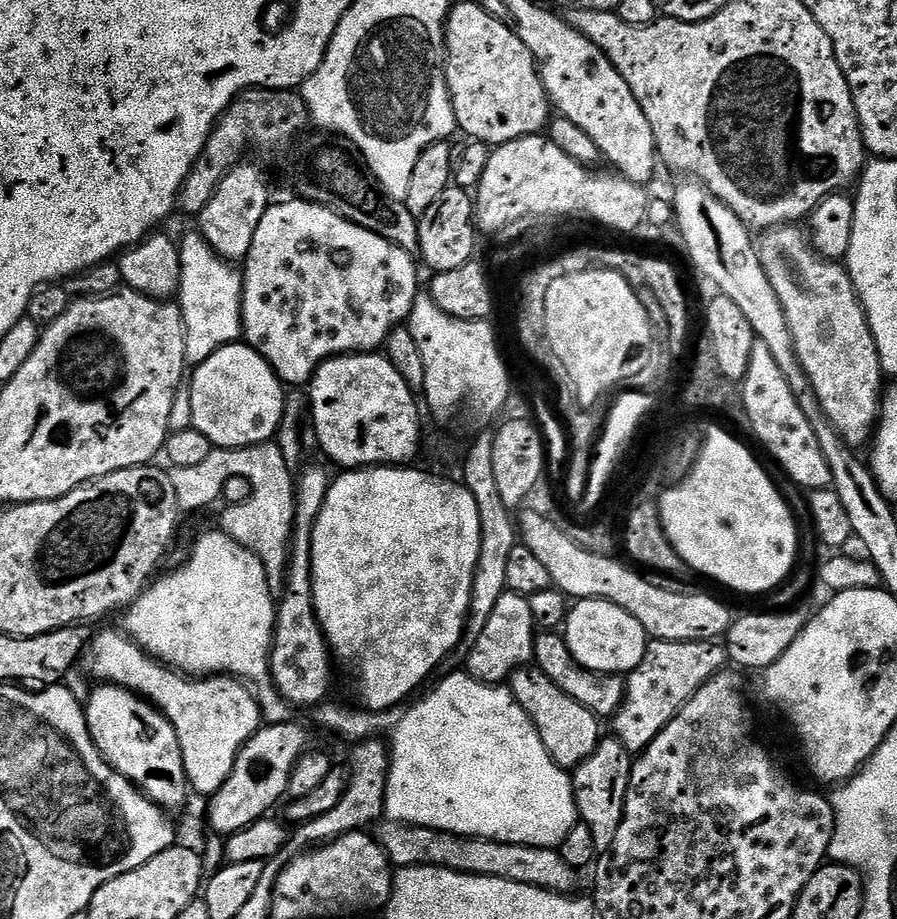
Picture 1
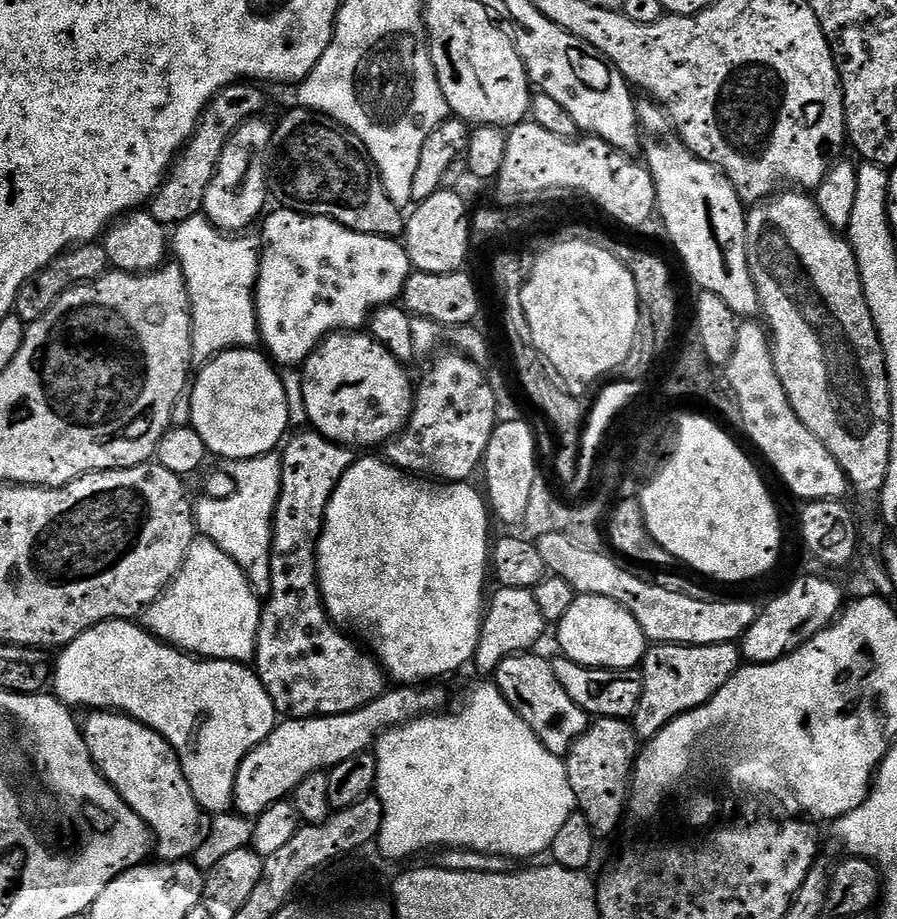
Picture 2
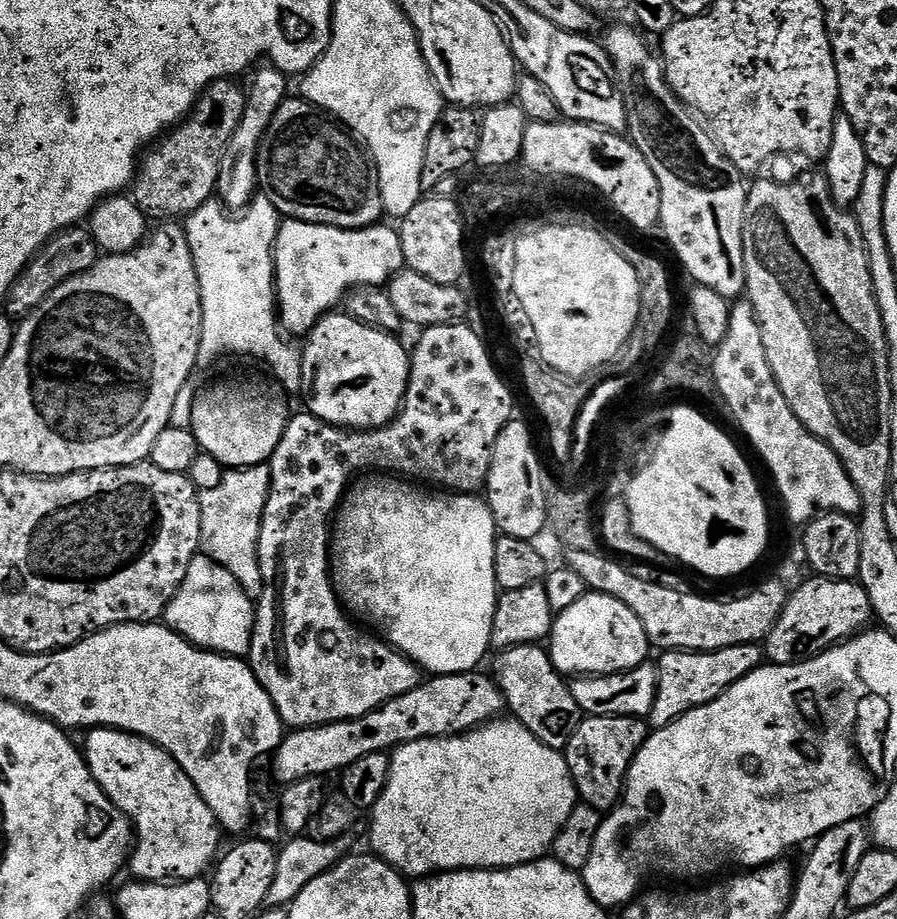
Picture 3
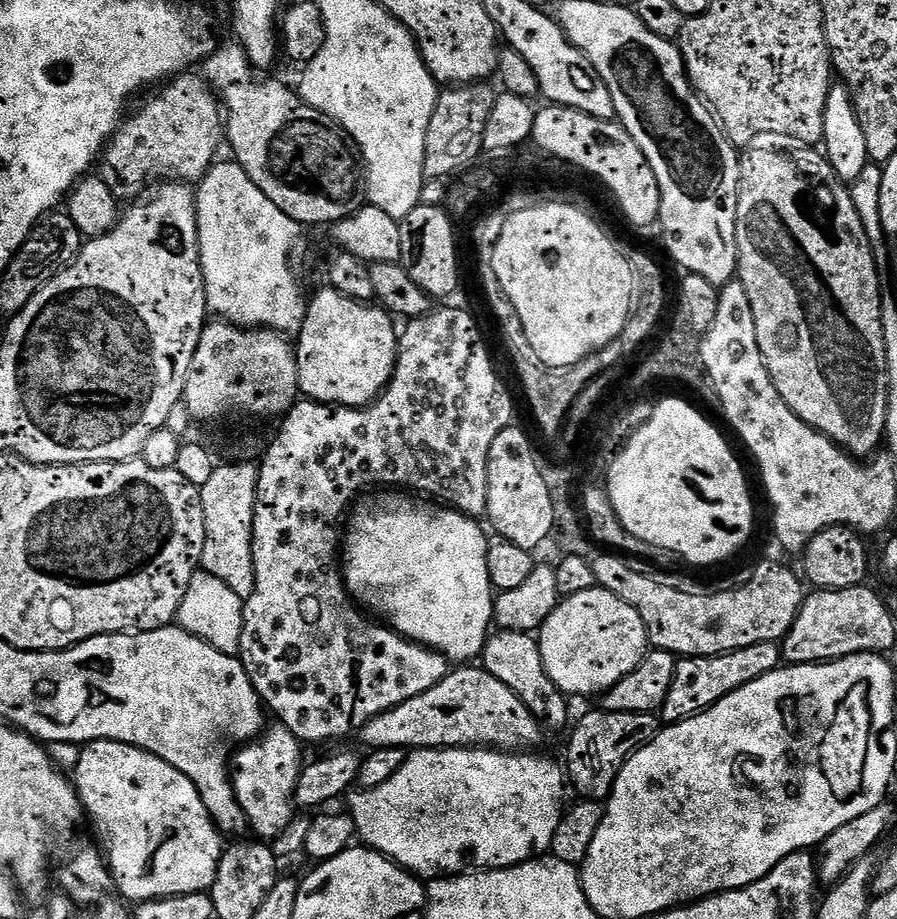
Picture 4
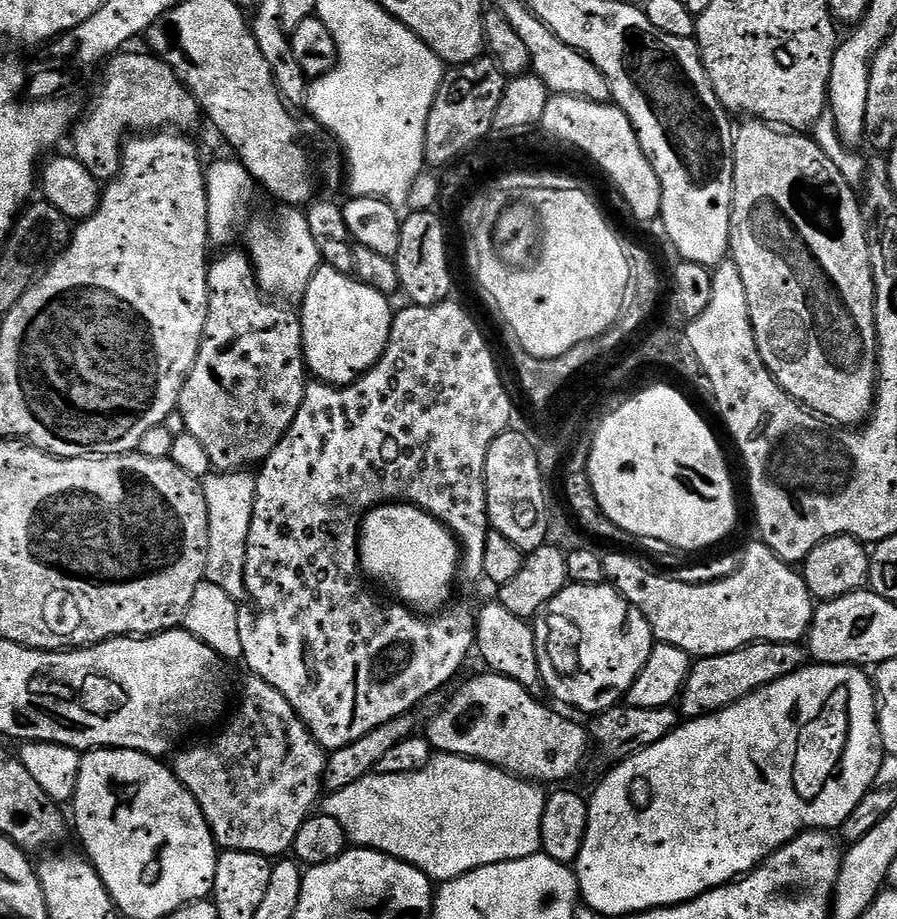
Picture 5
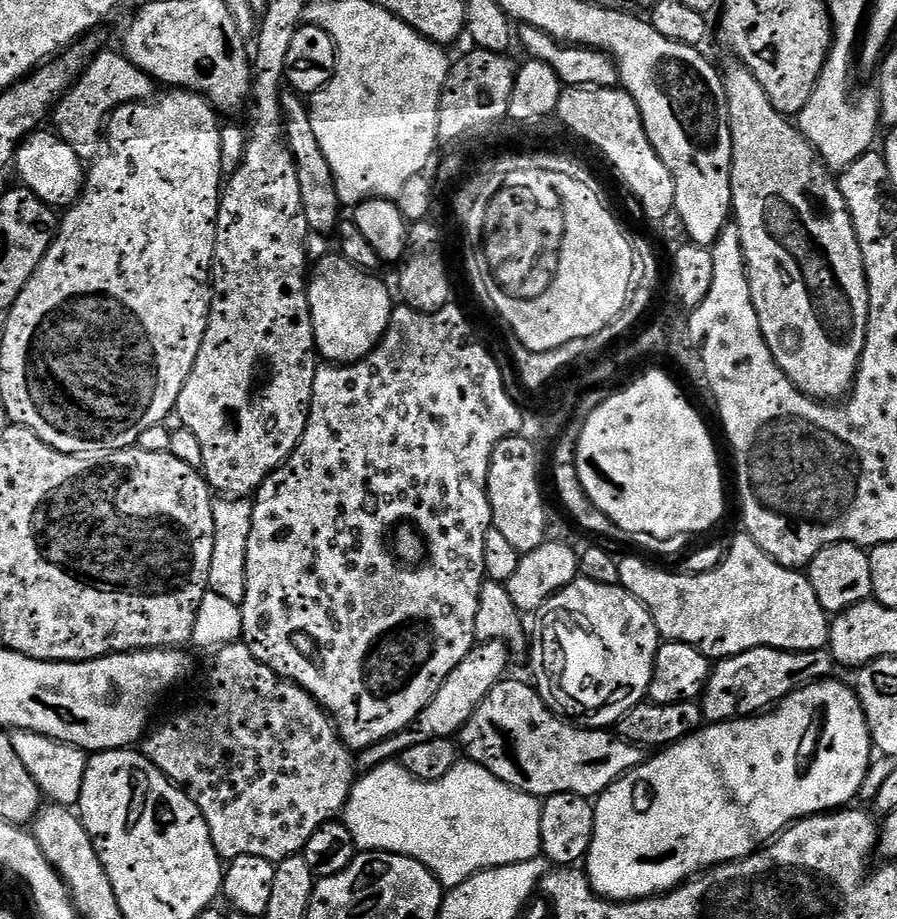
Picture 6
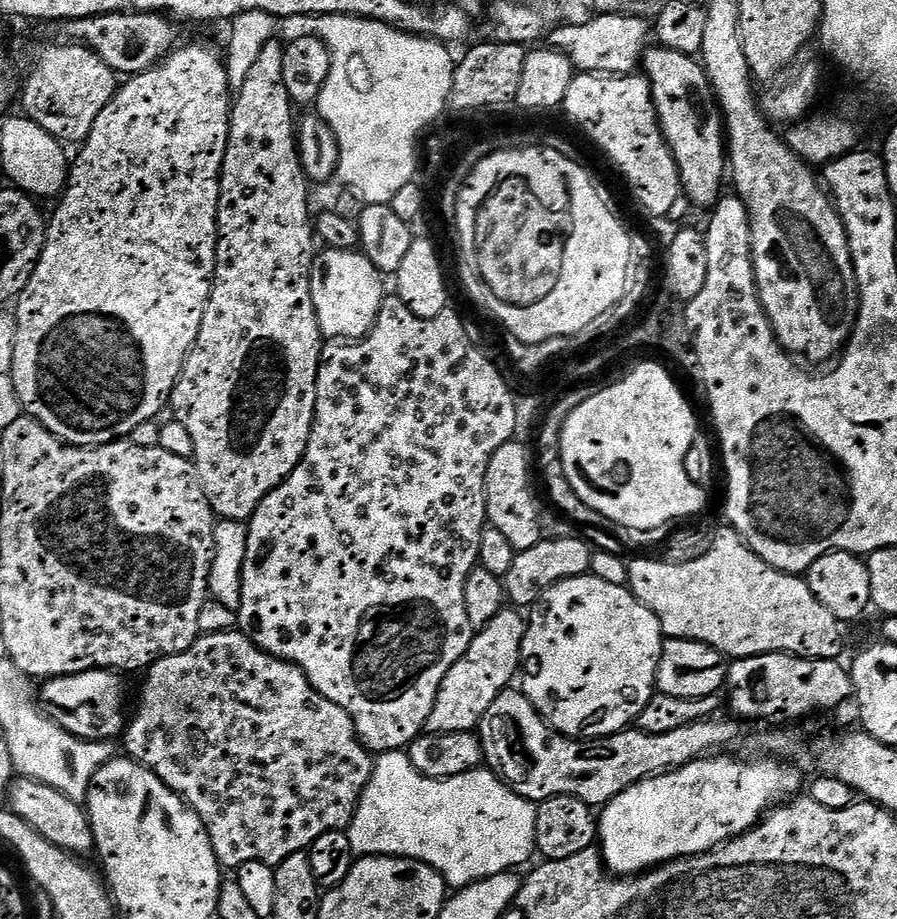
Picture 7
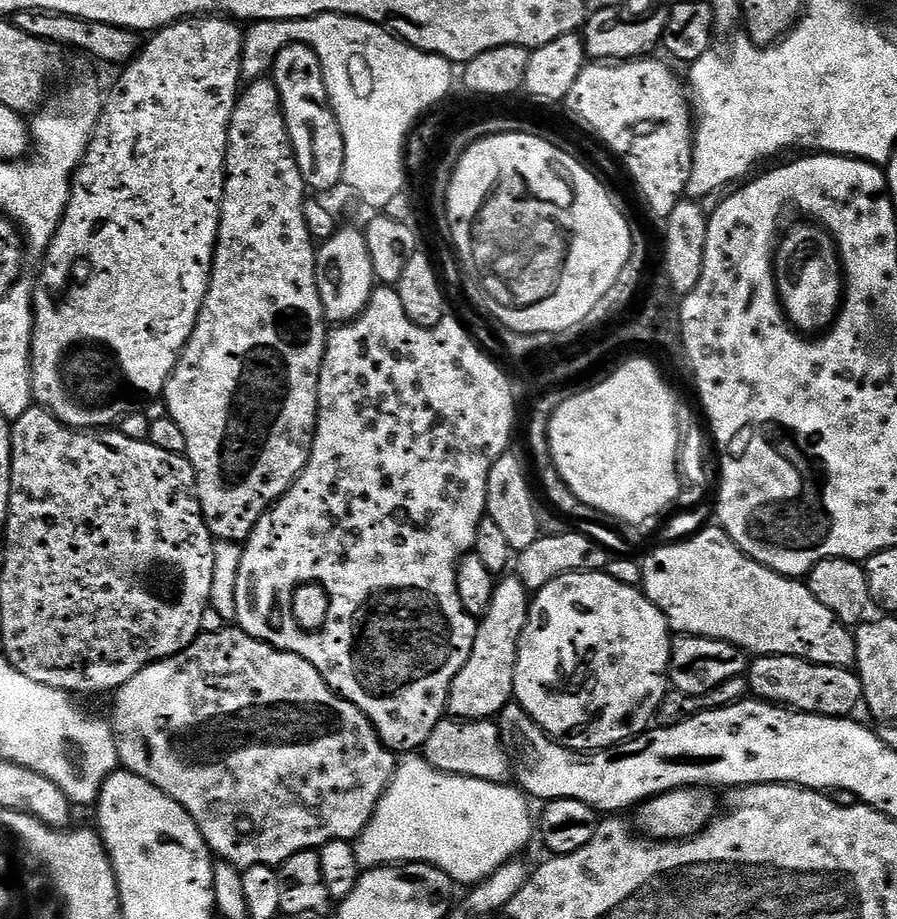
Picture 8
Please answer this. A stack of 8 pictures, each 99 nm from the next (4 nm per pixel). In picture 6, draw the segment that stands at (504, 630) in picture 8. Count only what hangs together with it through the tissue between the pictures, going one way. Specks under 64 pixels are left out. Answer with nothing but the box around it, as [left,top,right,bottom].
[359,640,510,770]

